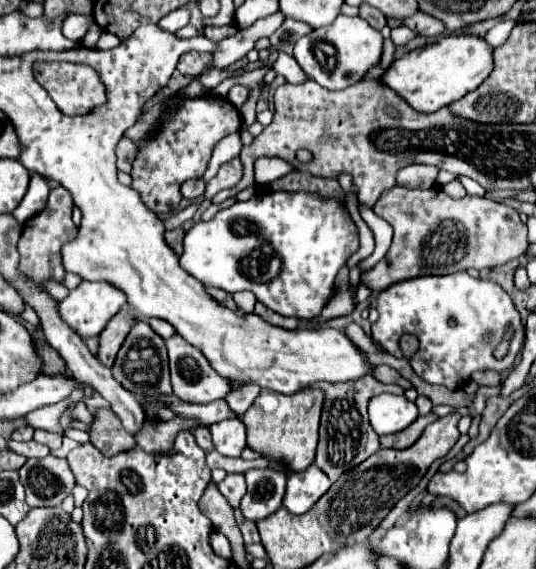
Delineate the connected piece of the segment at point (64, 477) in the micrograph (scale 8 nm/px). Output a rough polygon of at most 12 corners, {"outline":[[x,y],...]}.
{"outline":[[27,459],[29,507],[57,507],[75,487],[67,461]]}

